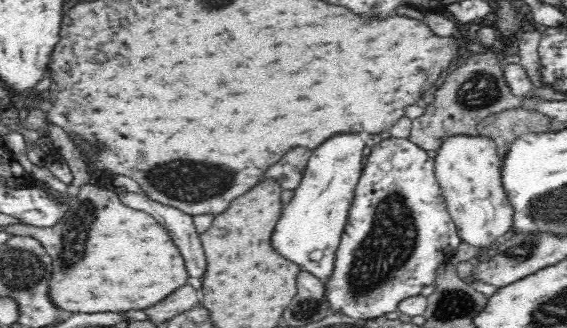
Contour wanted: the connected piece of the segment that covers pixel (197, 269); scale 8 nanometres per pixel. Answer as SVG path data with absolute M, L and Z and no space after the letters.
M123 191L117 196L123 204L145 211L153 218L157 218L169 230L173 242L181 250L189 276L203 278L207 261L201 248L200 234L197 233L195 230L197 227L193 224L193 216L178 208L149 200L147 196L137 192Z

